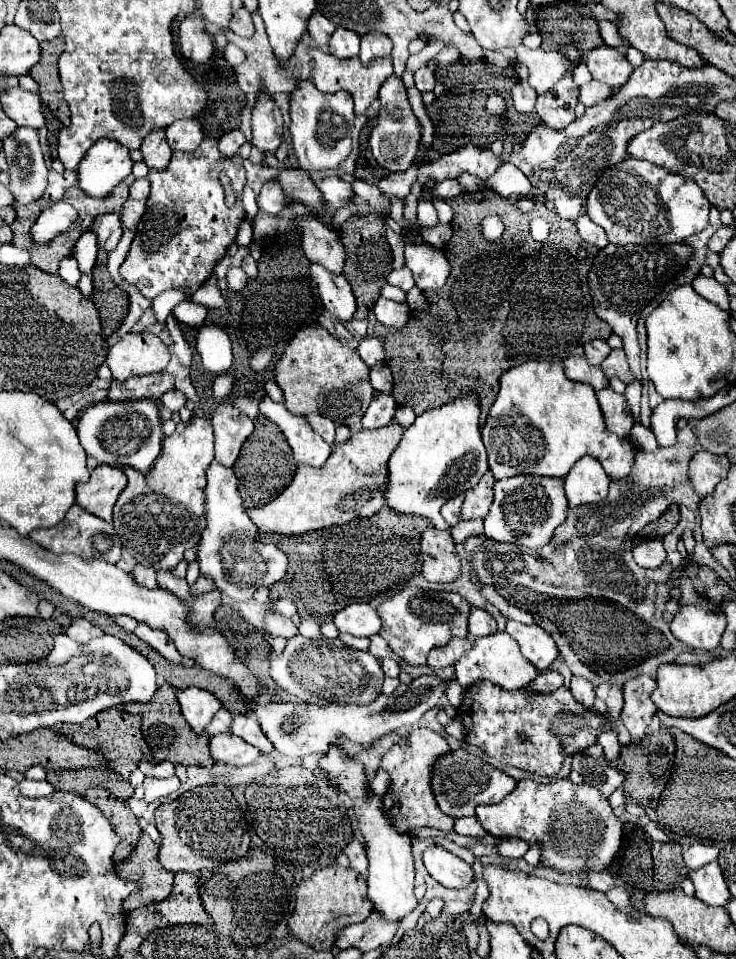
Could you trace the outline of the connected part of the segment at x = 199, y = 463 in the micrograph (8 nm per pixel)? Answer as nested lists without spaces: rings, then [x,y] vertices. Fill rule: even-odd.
[[[193,416],[187,424],[179,422],[175,434],[163,440],[161,454],[147,474],[125,468],[129,482],[113,508],[113,528],[137,564],[173,570],[183,560],[183,552],[199,544],[205,530],[205,470],[209,460],[213,460],[211,422]]]

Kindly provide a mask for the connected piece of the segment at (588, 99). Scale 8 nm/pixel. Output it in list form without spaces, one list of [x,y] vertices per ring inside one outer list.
[[[591,80],[589,84],[581,86],[579,102],[585,106],[595,106],[597,102],[607,100],[611,96],[611,92],[613,92],[613,88],[609,88],[609,84],[601,84],[597,80]]]

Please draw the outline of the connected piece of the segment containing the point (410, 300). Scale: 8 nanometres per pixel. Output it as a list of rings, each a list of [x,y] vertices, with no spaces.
[[[413,288],[413,290],[407,292],[407,304],[411,308],[421,308],[421,310],[429,308],[429,302],[425,300],[425,296],[423,296],[423,292],[419,288]]]

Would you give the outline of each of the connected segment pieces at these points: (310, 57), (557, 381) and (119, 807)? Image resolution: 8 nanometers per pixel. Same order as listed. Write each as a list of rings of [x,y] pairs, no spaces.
[[[259,12],[252,14],[253,22],[255,22],[255,34],[251,38],[242,38],[230,31],[224,33],[227,41],[237,44],[245,54],[247,60],[235,68],[237,74],[237,82],[239,88],[245,94],[257,94],[261,90],[269,92],[271,96],[277,92],[291,92],[297,88],[299,80],[313,80],[315,86],[321,92],[337,92],[337,90],[347,90],[351,92],[353,100],[355,100],[355,114],[363,114],[367,110],[367,106],[371,106],[371,102],[377,98],[381,84],[385,82],[385,76],[389,76],[393,72],[393,60],[391,56],[385,56],[385,60],[373,60],[373,64],[363,66],[359,58],[349,58],[349,60],[341,60],[329,52],[323,52],[321,48],[311,48],[311,46],[303,46],[303,42],[297,46],[297,50],[293,52],[293,56],[287,60],[287,64],[281,64],[269,44],[269,38],[265,34],[265,26],[263,20],[259,16]]]
[[[525,362],[507,370],[481,432],[489,454],[489,470],[497,480],[517,474],[563,478],[587,454],[597,458],[607,476],[617,482],[629,476],[637,452],[627,438],[619,438],[605,428],[595,390],[589,384],[569,380],[561,362]]]
[[[97,786],[89,788],[85,792],[85,798],[89,802],[93,802],[111,820],[117,836],[121,838],[121,842],[119,842],[119,846],[117,846],[117,850],[113,854],[115,864],[119,864],[121,860],[125,860],[131,854],[131,850],[137,846],[137,840],[141,836],[141,828],[137,824],[137,816],[131,812],[131,808],[125,802],[117,800],[105,788],[97,788]]]

